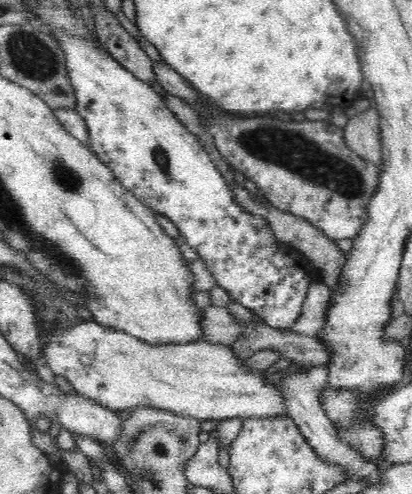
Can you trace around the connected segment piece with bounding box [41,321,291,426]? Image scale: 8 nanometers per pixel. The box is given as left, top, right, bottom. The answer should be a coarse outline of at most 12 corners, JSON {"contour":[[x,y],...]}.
{"contour":[[82,321],[42,364],[113,411],[291,418],[229,345]]}

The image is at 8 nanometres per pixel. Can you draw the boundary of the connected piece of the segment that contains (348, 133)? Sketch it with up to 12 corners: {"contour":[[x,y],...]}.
{"contour":[[379,114],[350,117],[344,139],[364,161],[382,165]]}

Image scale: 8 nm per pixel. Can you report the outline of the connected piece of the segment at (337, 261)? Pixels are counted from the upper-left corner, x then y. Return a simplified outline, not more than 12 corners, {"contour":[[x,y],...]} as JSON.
{"contour":[[230,181],[242,207],[267,218],[279,241],[299,250],[338,288],[348,253],[310,221],[276,209]]}

